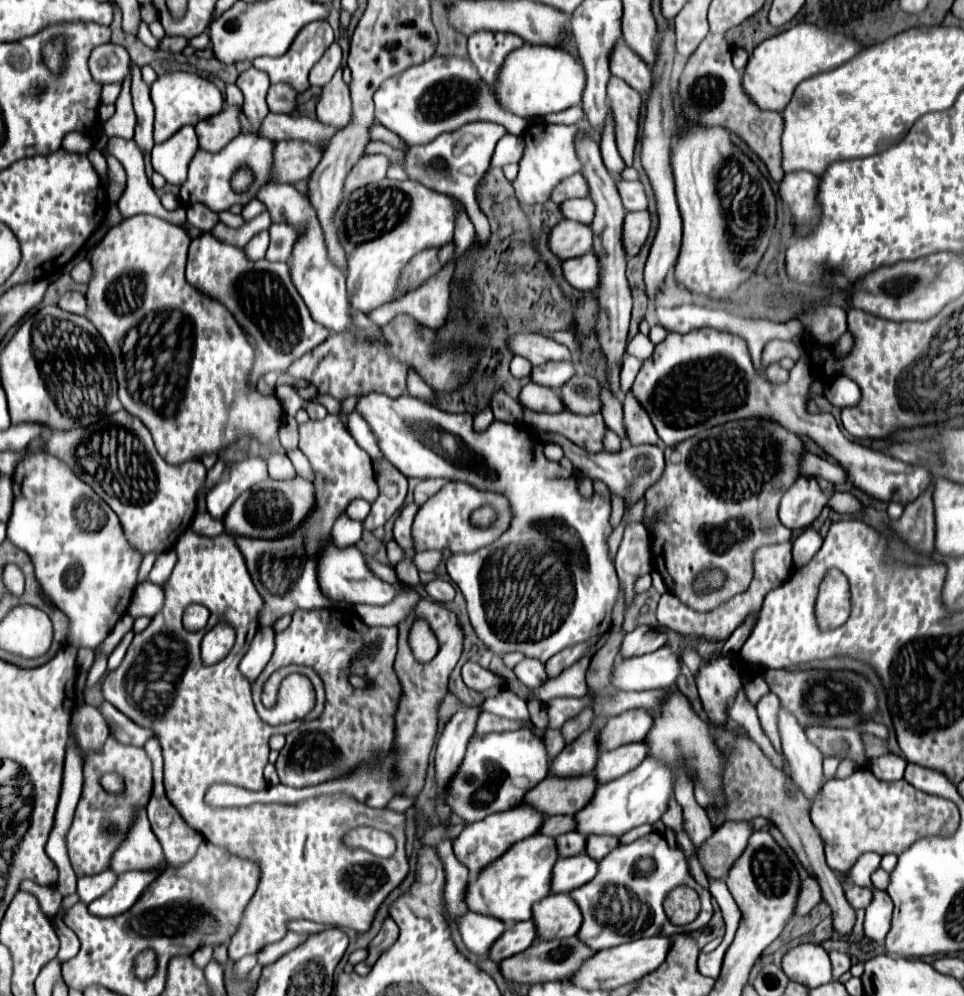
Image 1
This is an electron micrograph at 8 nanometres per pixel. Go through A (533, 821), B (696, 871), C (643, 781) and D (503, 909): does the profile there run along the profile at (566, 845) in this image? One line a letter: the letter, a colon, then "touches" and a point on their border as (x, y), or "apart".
A: apart
B: apart
C: touches (581, 834)
D: touches (555, 847)

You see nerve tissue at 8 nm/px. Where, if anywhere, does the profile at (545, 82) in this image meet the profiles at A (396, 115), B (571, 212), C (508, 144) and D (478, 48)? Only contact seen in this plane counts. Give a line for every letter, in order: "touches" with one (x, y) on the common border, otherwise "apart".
A: touches (506, 108)
B: apart
C: apart
D: touches (503, 62)

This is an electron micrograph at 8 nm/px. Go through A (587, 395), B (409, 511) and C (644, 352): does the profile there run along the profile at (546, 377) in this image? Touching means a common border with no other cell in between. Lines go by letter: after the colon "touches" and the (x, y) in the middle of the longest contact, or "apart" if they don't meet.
A: touches (568, 379)
B: apart
C: apart

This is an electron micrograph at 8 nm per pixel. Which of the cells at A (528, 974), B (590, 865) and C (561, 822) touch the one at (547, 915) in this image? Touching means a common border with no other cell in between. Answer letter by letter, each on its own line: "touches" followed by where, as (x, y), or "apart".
A: touches (556, 939)
B: touches (559, 893)
C: apart

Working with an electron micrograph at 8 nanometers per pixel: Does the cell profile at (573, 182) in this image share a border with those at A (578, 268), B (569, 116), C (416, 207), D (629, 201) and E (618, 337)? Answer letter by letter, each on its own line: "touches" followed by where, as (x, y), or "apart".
A: apart
B: apart
C: apart
D: apart
E: touches (586, 182)

